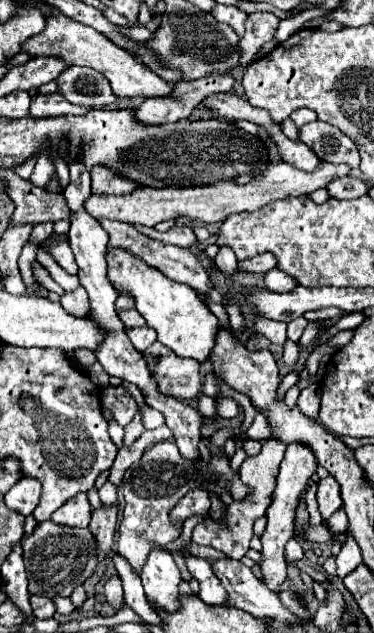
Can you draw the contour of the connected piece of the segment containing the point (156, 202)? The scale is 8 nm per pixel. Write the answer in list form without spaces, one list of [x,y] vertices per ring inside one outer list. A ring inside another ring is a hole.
[[[284,162],[268,164],[266,172],[252,178],[248,184],[238,184],[232,180],[220,180],[218,184],[202,184],[198,188],[140,188],[128,196],[90,196],[84,204],[86,212],[94,218],[110,218],[128,224],[156,226],[162,220],[176,216],[188,216],[198,222],[224,222],[232,212],[254,212],[264,208],[274,200],[288,196],[306,196],[318,188],[324,188],[334,176],[348,176],[350,168],[346,164],[322,162],[316,172],[302,172]]]

